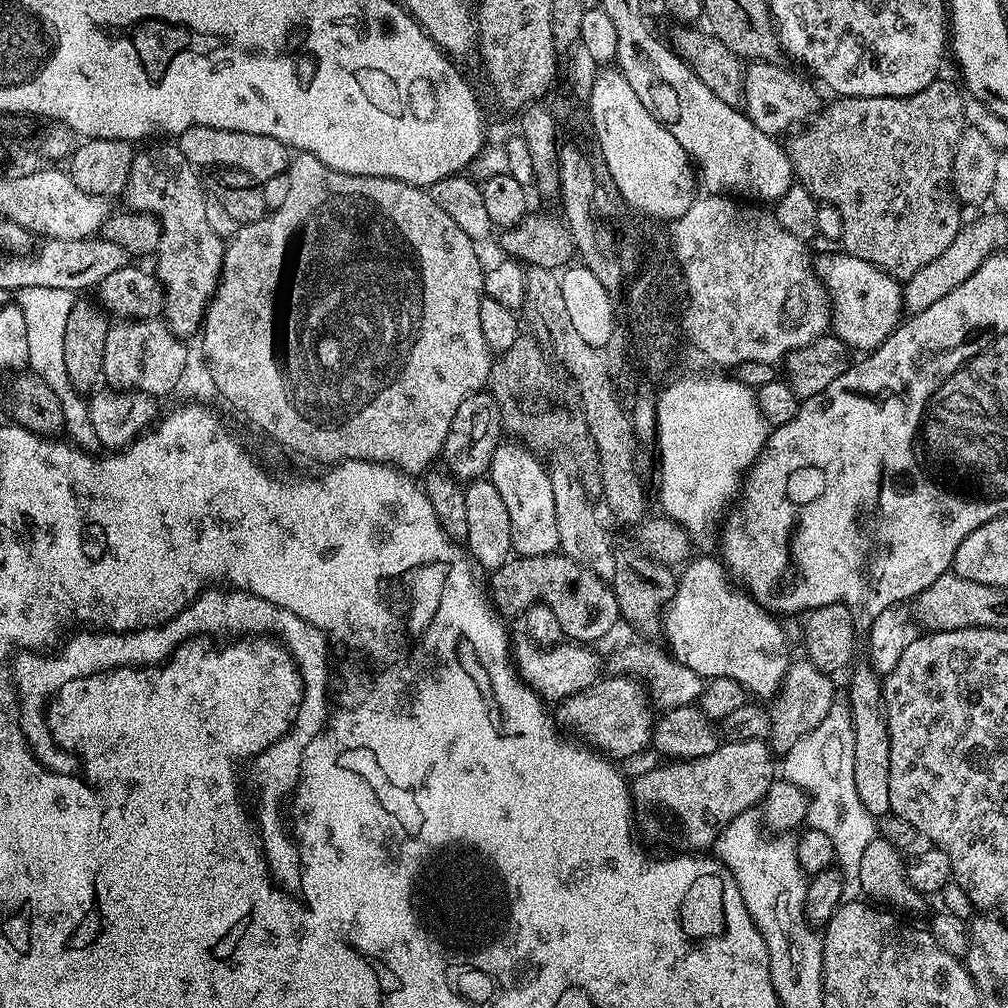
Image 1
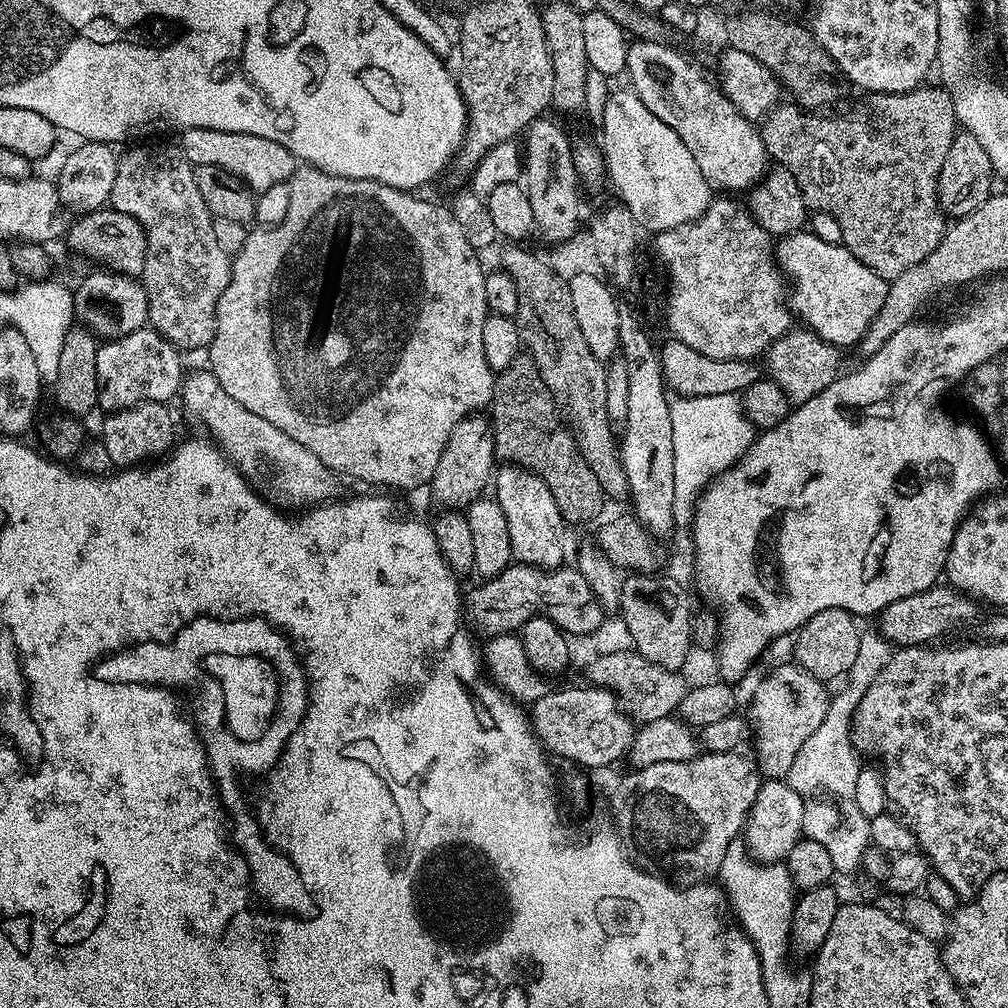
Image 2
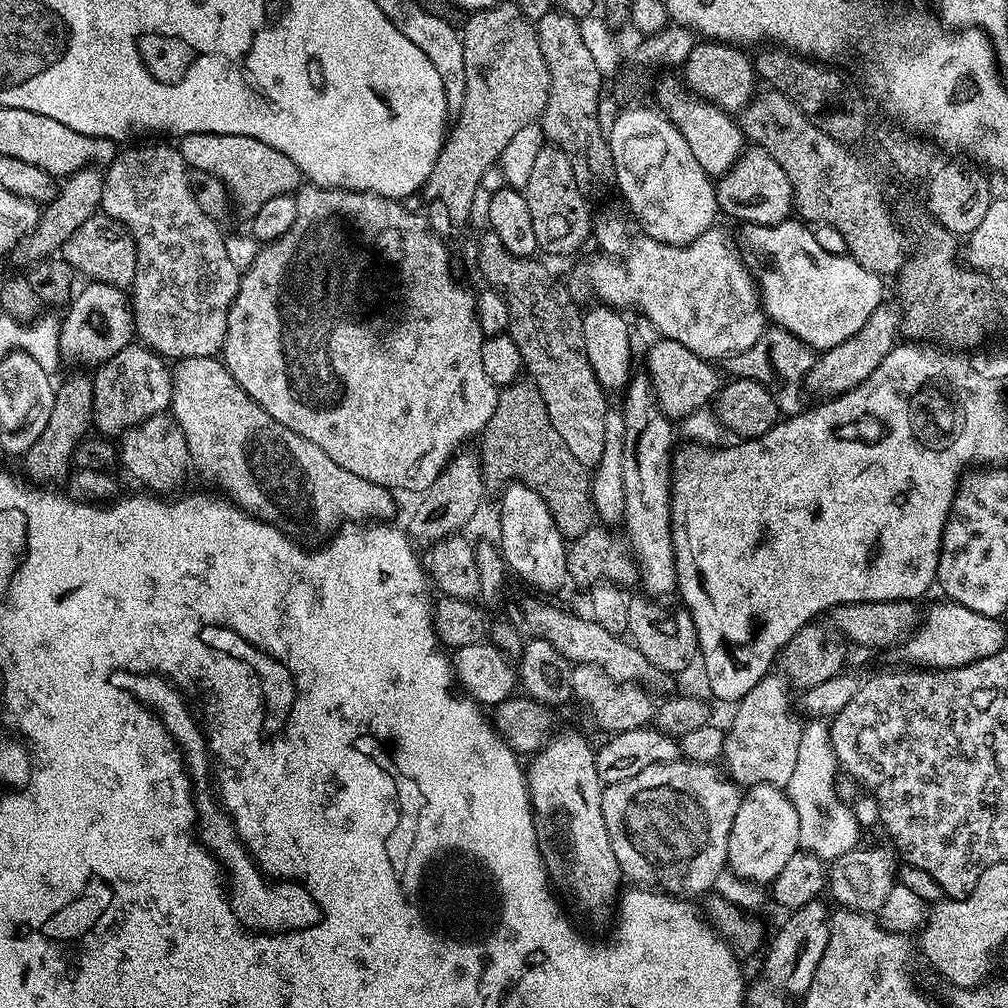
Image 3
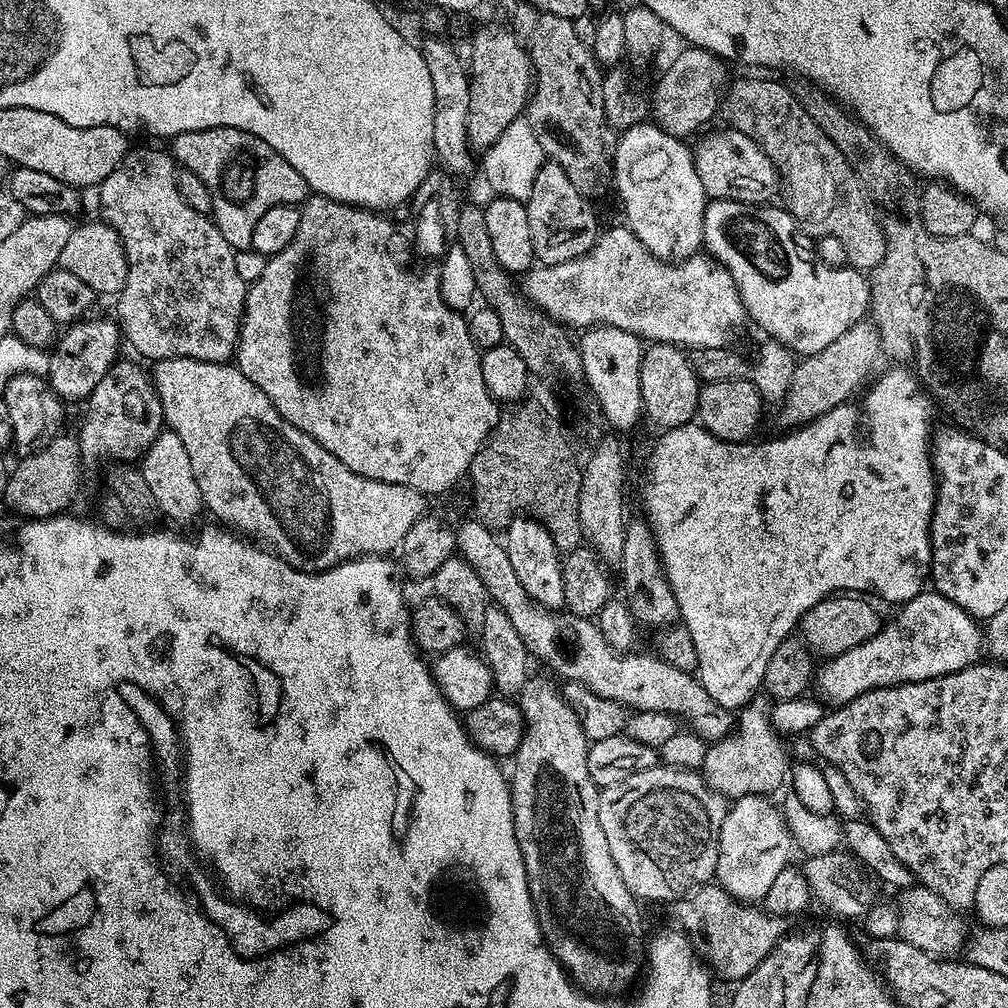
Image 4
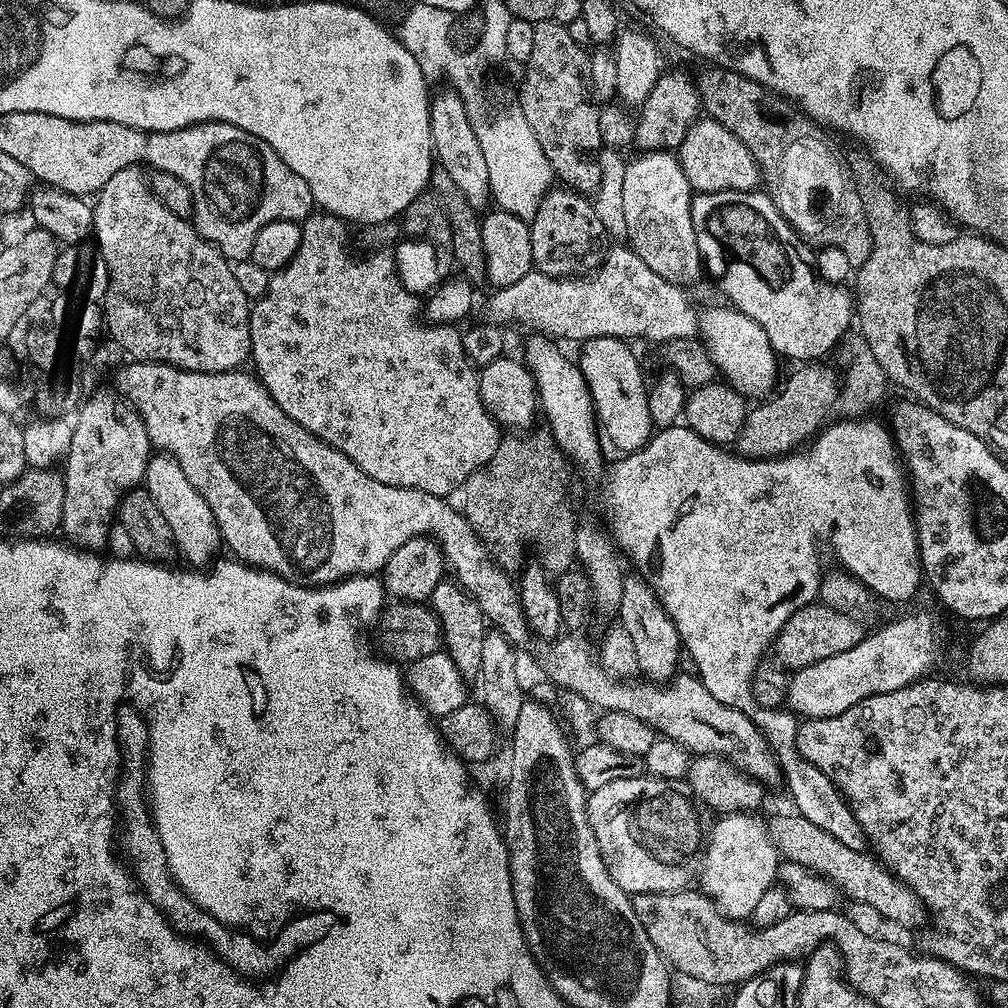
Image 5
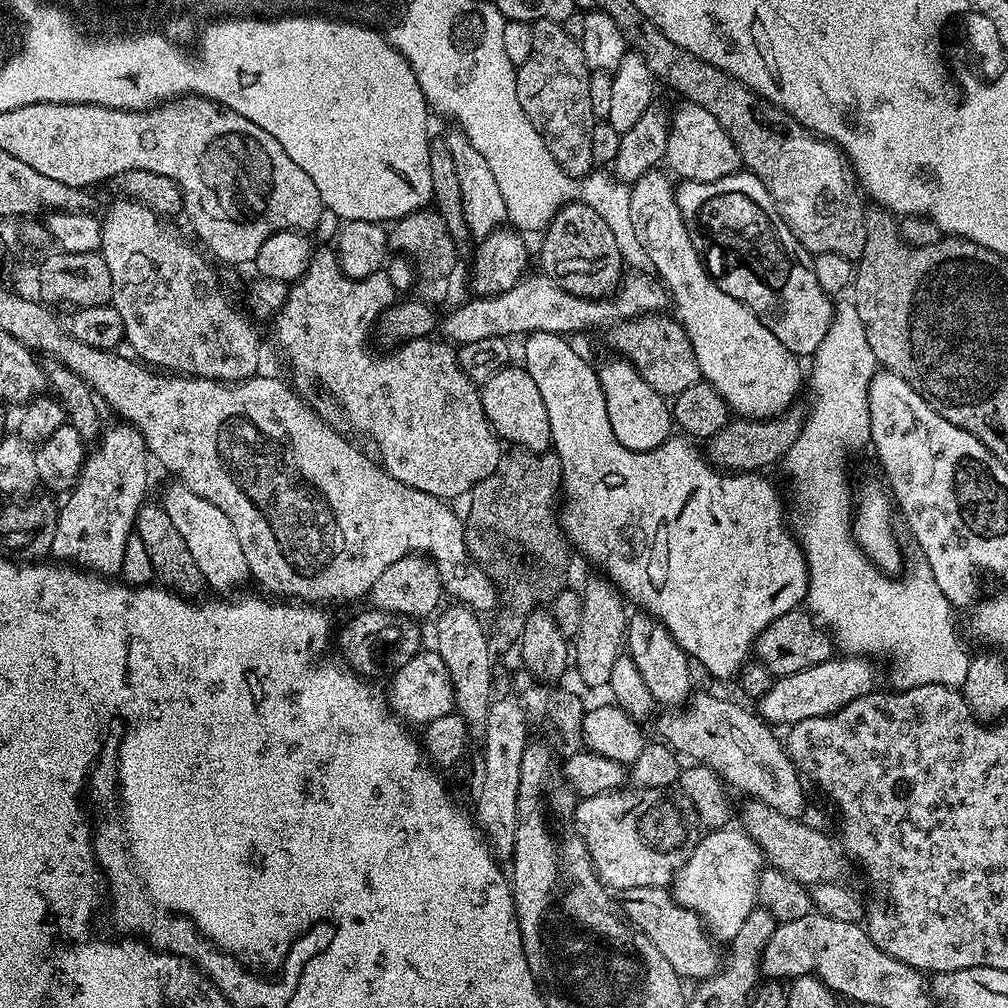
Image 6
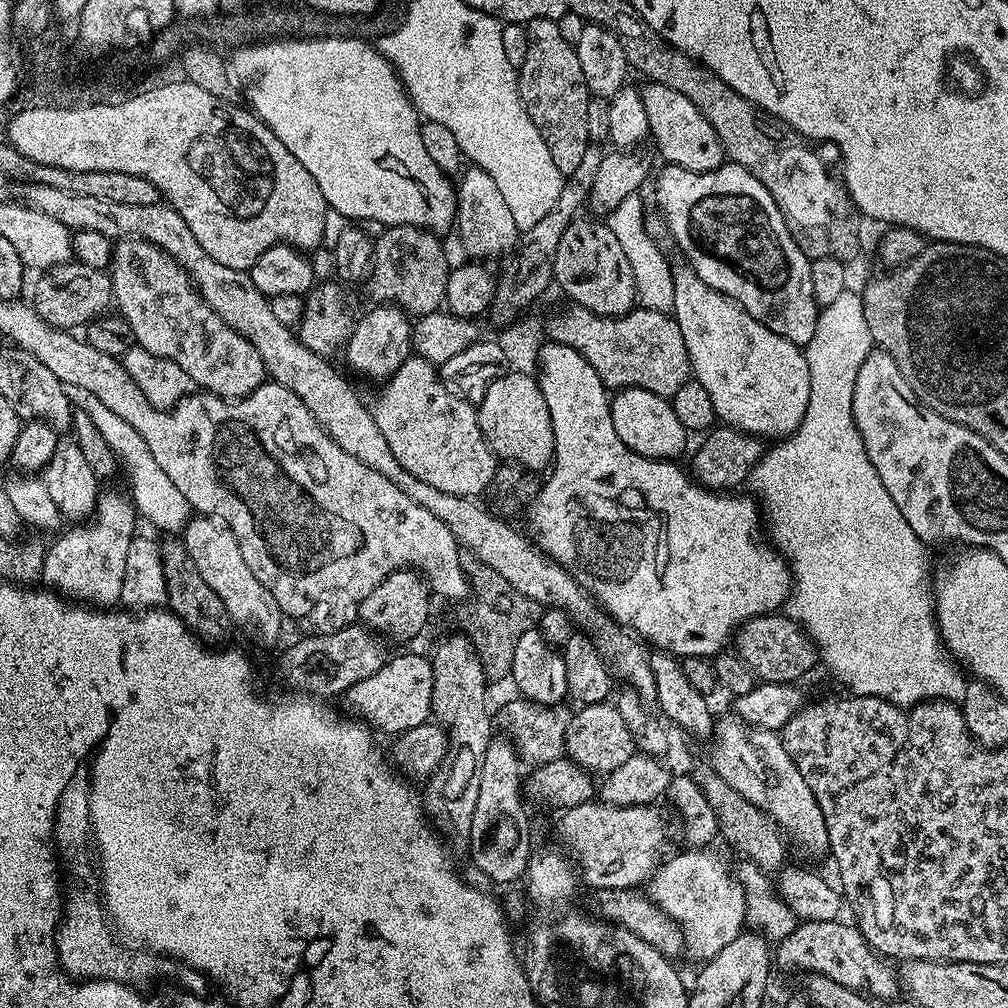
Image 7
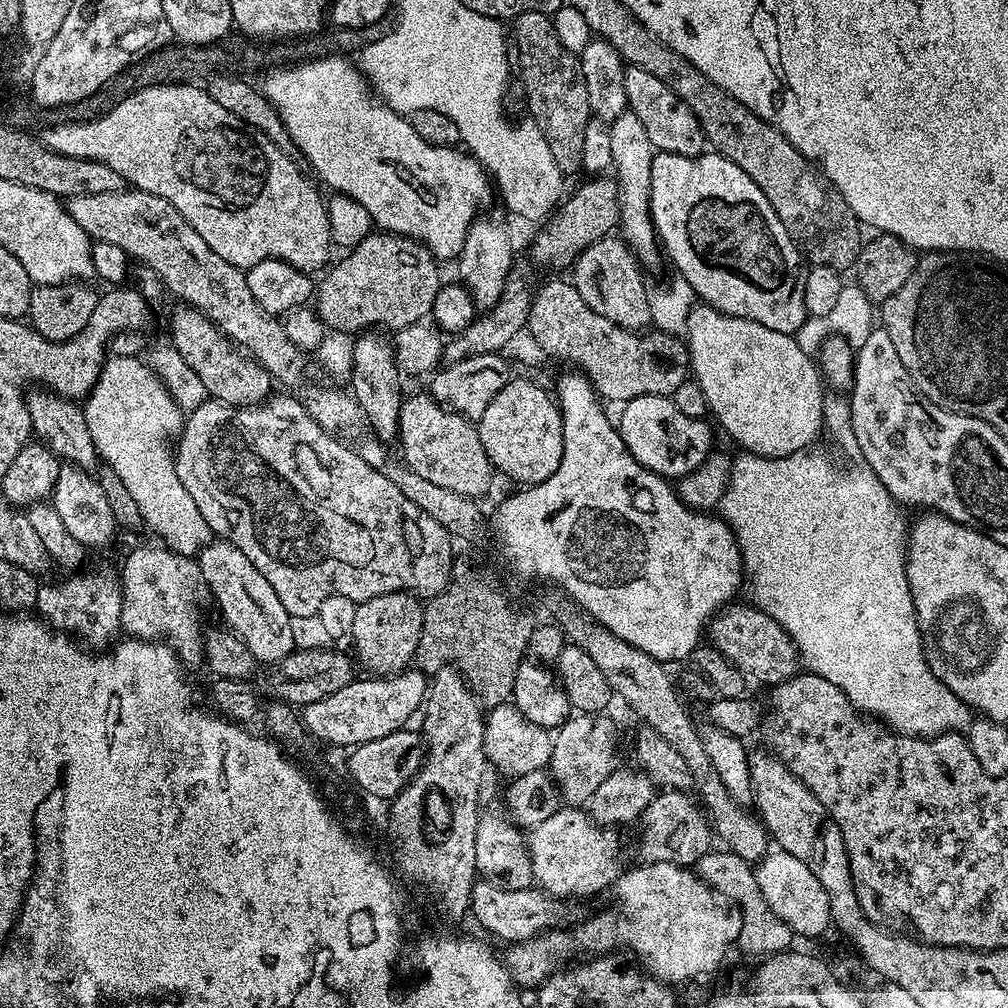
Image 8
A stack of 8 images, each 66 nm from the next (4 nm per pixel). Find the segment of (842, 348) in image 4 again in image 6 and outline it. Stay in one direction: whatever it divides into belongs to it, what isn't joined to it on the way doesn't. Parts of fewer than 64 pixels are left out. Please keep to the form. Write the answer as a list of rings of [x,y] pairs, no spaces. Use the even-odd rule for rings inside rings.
[[[793,406],[780,416],[771,416],[769,420],[749,420],[747,418],[729,419],[718,434],[706,442],[706,459],[713,468],[725,472],[759,472],[771,464],[779,465],[784,459],[786,450],[794,446],[794,440],[804,425],[805,409]]]

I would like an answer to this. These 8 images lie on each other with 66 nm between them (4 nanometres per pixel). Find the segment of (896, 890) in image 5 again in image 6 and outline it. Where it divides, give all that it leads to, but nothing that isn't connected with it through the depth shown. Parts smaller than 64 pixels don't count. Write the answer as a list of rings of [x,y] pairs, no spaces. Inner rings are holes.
[[[749,799],[748,804],[739,805],[738,824],[753,842],[771,867],[794,877],[805,886],[815,886],[821,882],[840,882],[848,872],[849,857],[835,839],[824,832],[803,824],[803,819],[778,814],[766,802]]]

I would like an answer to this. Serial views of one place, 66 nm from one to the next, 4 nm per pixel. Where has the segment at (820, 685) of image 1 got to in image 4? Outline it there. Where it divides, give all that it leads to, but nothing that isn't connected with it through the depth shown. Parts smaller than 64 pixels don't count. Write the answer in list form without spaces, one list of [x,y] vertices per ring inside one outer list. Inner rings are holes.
[[[767,699],[752,700],[739,709],[734,727],[723,740],[708,744],[702,775],[715,792],[723,792],[729,801],[743,796],[768,796],[785,786],[790,776],[788,752],[784,749],[785,737],[776,732],[771,722],[770,704]]]

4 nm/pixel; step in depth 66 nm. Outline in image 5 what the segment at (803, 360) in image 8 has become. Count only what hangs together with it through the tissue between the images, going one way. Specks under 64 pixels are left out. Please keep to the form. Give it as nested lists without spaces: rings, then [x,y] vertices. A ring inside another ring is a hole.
[[[644,150],[627,161],[625,178],[623,179],[622,199],[623,211],[626,216],[626,240],[633,252],[654,270],[654,274],[662,274],[670,282],[681,286],[688,286],[692,276],[702,272],[702,261],[698,242],[694,234],[692,221],[693,191],[686,174],[680,165],[680,157],[672,150]],[[731,306],[708,308],[699,313],[698,336],[710,358],[716,363],[717,373],[745,398],[764,398],[777,387],[776,363],[778,357],[766,330],[754,318]]]

